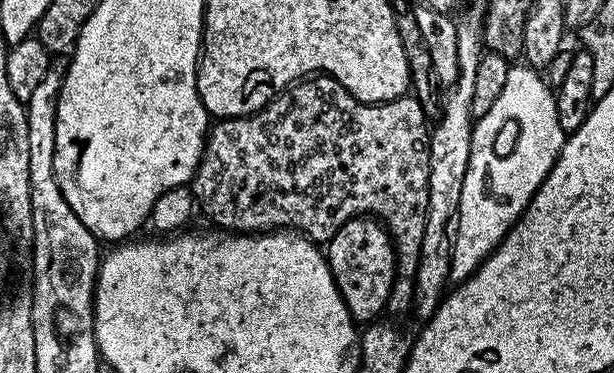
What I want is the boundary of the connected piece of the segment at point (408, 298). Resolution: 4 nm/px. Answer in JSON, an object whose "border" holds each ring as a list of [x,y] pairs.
{"border":[[[315,74],[303,78],[297,84],[291,84],[284,92],[279,92],[269,104],[260,112],[252,116],[235,116],[222,118],[209,129],[206,148],[202,151],[202,161],[196,170],[192,181],[192,191],[195,205],[211,220],[211,225],[222,230],[237,230],[242,234],[265,234],[279,230],[293,230],[315,244],[322,246],[329,242],[344,226],[348,218],[366,216],[377,218],[390,233],[396,257],[396,271],[394,285],[390,291],[389,311],[409,313],[414,306],[414,279],[416,270],[420,270],[420,254],[424,246],[424,226],[428,218],[428,170],[430,169],[430,132],[428,121],[421,109],[420,102],[413,94],[398,96],[395,100],[388,100],[385,104],[365,104],[360,102],[340,82],[325,74]]]}

